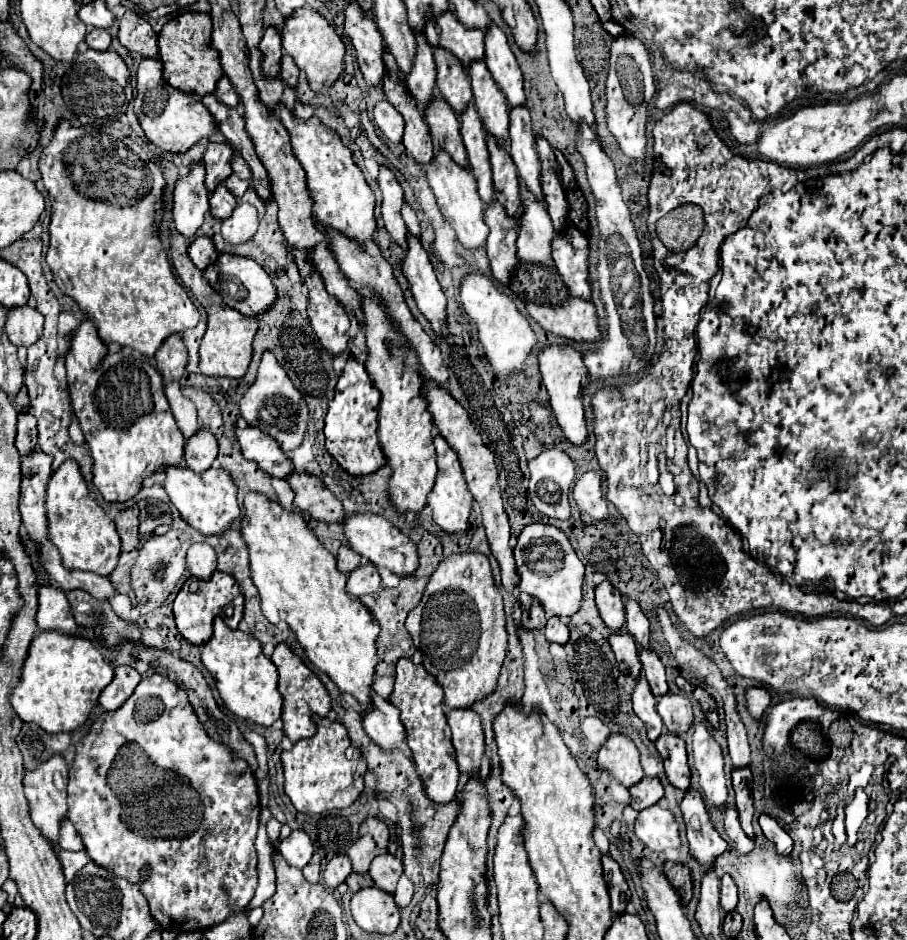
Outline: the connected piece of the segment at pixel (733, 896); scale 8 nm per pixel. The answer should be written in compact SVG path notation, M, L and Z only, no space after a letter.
M724 874L722 876L722 890L720 890L720 904L726 912L732 912L738 904L738 892L736 892L736 884L732 880L732 876Z

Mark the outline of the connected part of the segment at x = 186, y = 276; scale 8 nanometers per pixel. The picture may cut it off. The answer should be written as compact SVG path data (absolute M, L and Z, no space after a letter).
M170 230L170 258L172 258L172 264L178 272L178 276L182 278L184 286L190 288L190 292L198 298L198 302L206 308L208 312L208 328L206 328L206 334L202 338L202 344L200 344L200 372L206 374L206 376L228 376L228 378L242 378L246 374L246 368L250 364L250 358L252 358L252 338L258 330L258 320L256 318L246 318L242 316L240 312L228 308L220 294L216 294L210 284L202 278L202 272L196 268L192 263L192 260L188 258L188 252L186 252L186 238L176 232L176 230Z

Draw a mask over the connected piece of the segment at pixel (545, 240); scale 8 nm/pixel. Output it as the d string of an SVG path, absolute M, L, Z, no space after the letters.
M522 192L522 202L524 216L518 226L518 256L520 260L540 264L544 268L554 268L552 242L556 230L552 220L546 208L542 208L542 204L538 204L530 192Z

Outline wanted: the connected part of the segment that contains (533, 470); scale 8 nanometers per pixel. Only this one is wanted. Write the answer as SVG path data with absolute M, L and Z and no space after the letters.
M544 450L540 452L532 462L528 462L530 468L530 500L532 504L546 516L550 518L558 518L558 520L568 520L570 516L570 486L574 480L574 462L570 460L568 454L564 454L562 450Z

